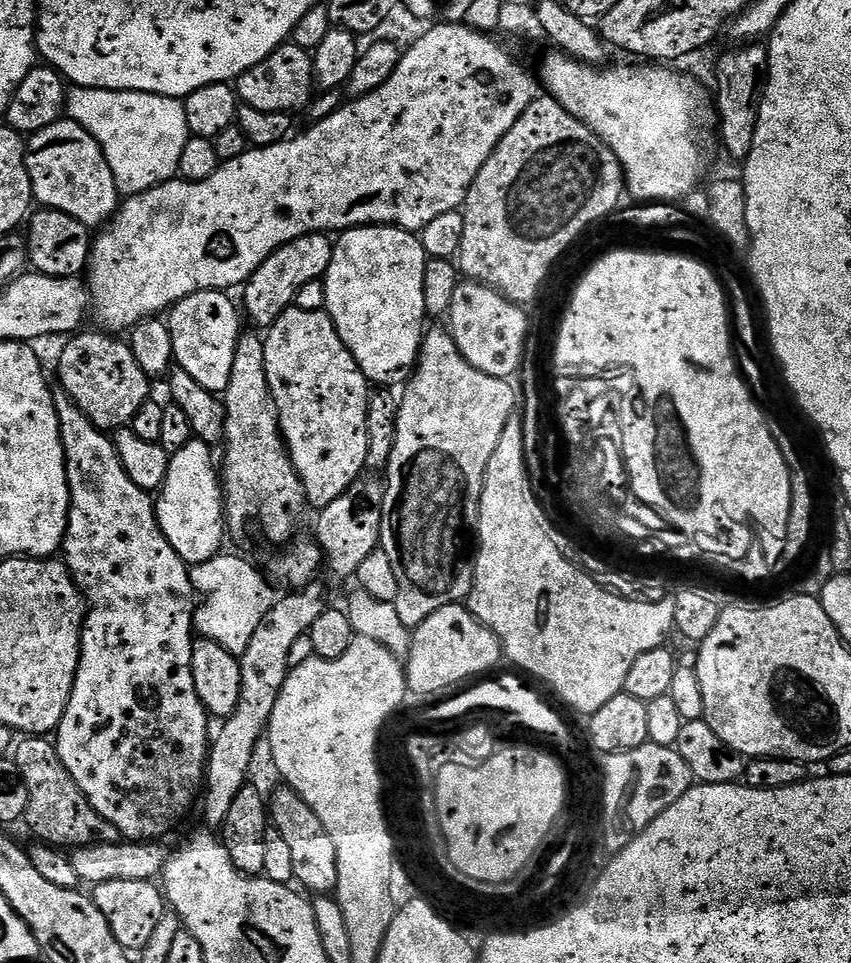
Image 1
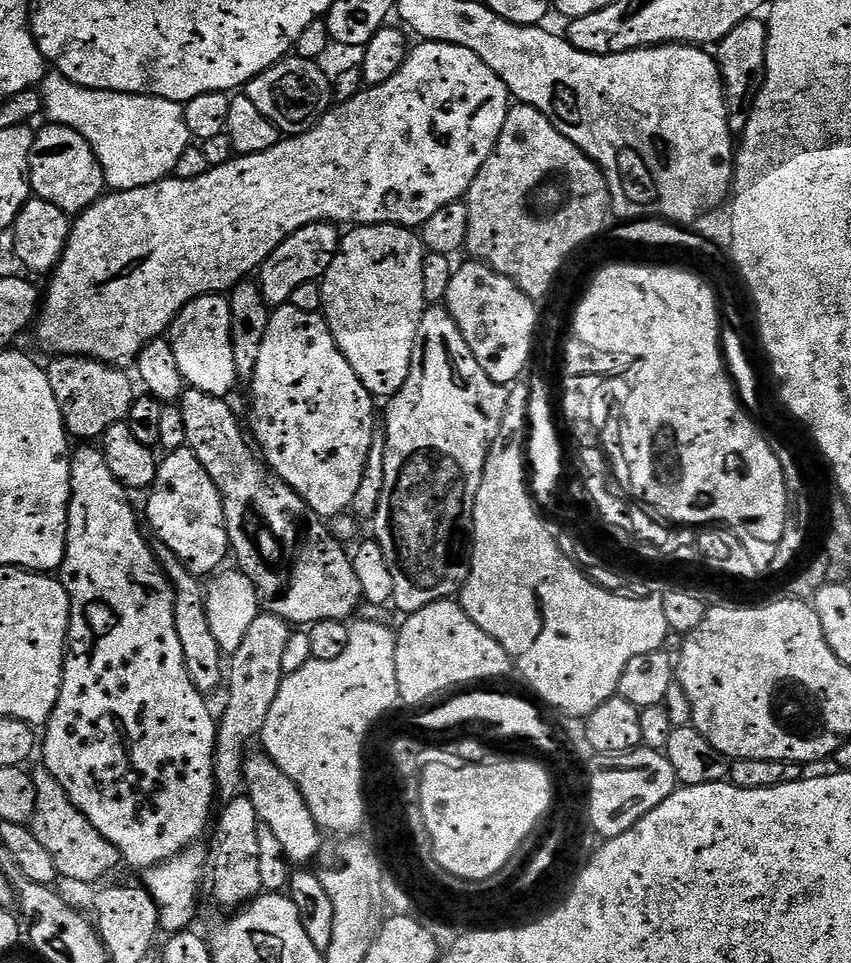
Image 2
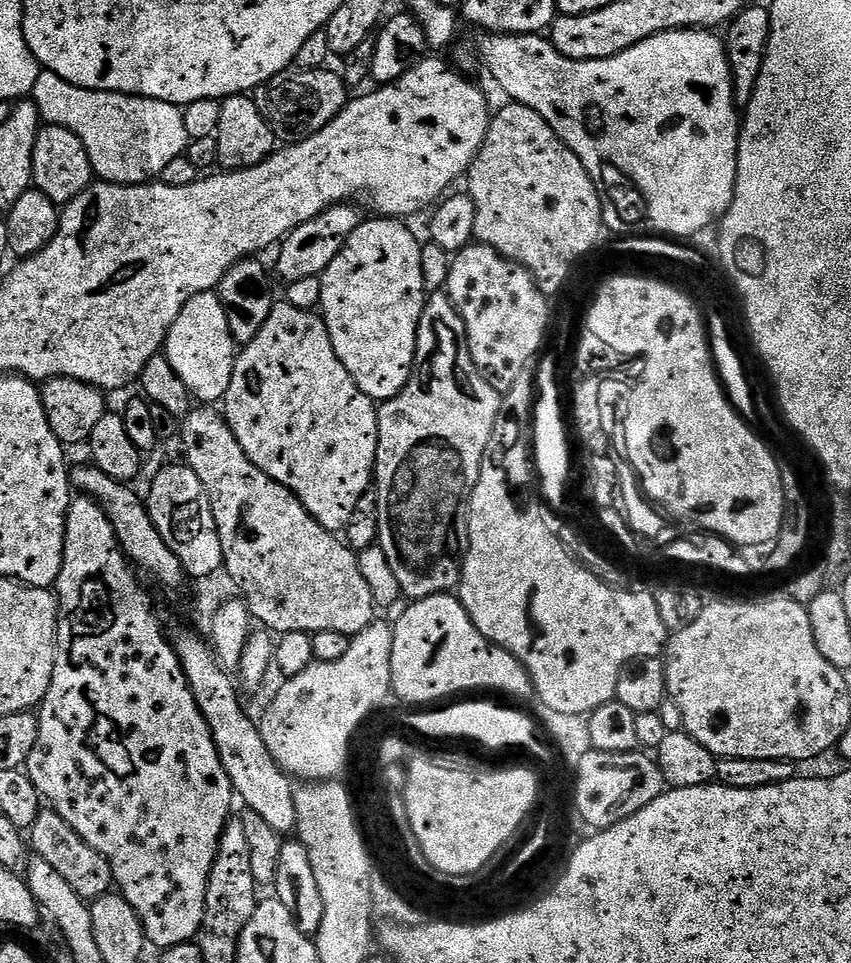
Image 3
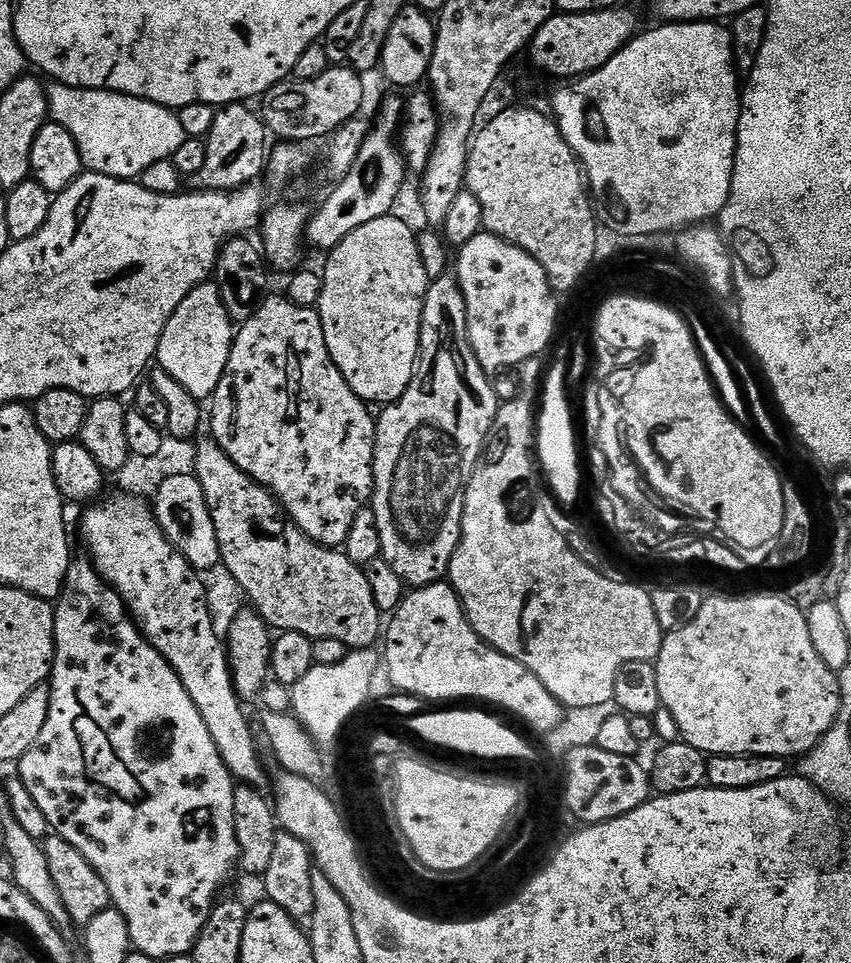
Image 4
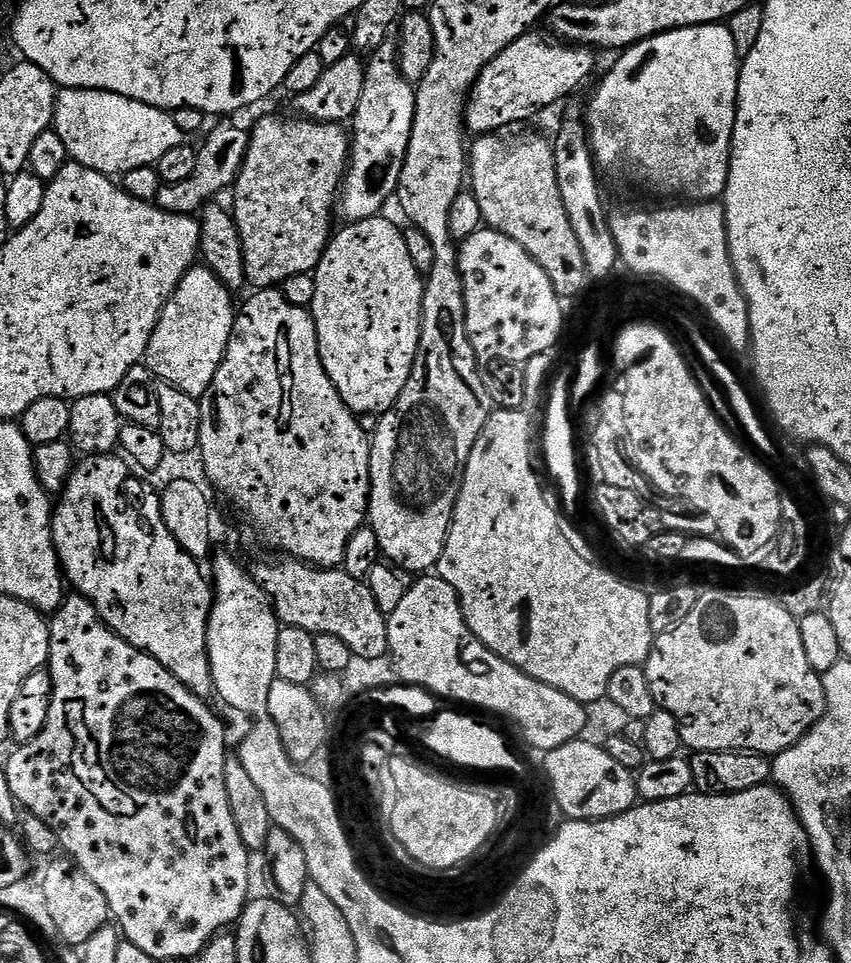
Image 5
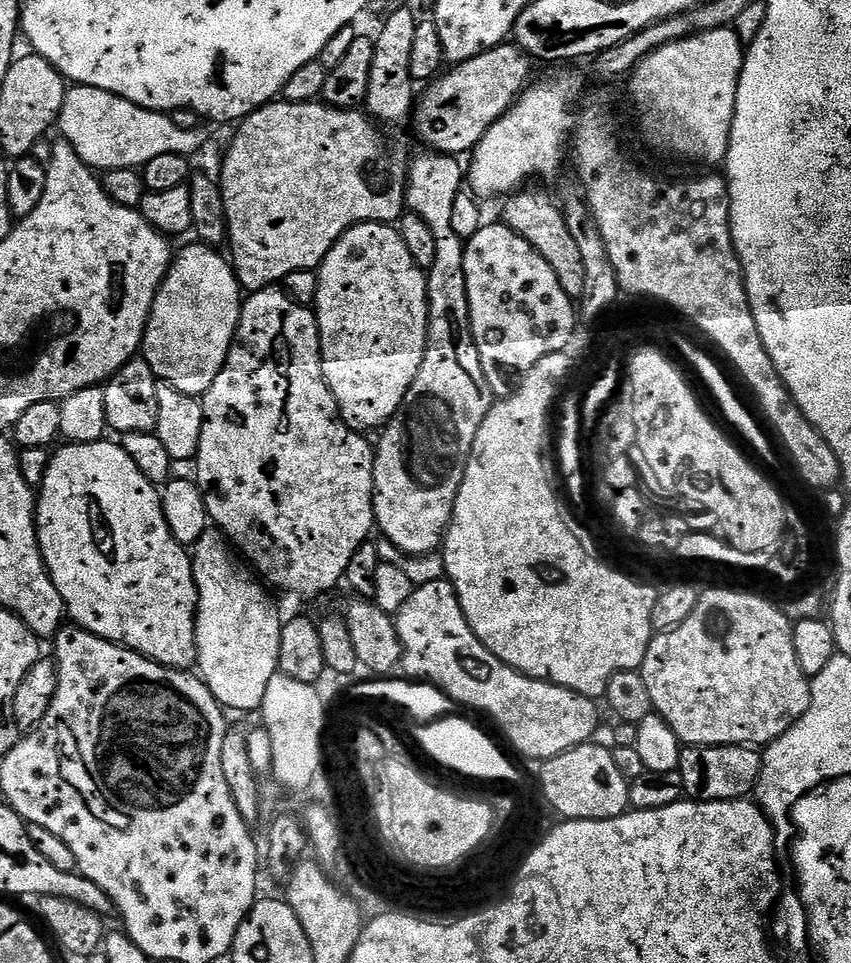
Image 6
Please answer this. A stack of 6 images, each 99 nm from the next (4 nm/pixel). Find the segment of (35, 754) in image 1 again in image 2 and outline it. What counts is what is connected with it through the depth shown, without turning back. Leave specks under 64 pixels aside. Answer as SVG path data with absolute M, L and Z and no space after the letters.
M37 767L32 772L32 781L36 791L36 805L30 827L34 838L38 838L40 845L50 854L57 877L64 879L65 876L76 884L99 885L103 876L108 876L116 867L121 867L120 851L106 842L106 838L102 838L94 826L90 826L86 814L82 814L82 810L70 802L66 790L58 786L56 779L44 767Z

